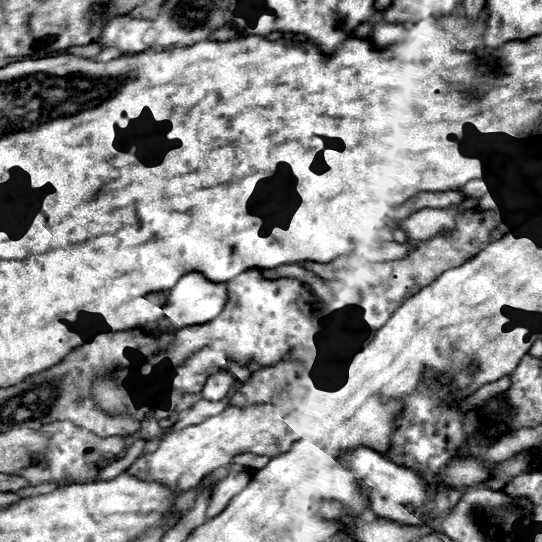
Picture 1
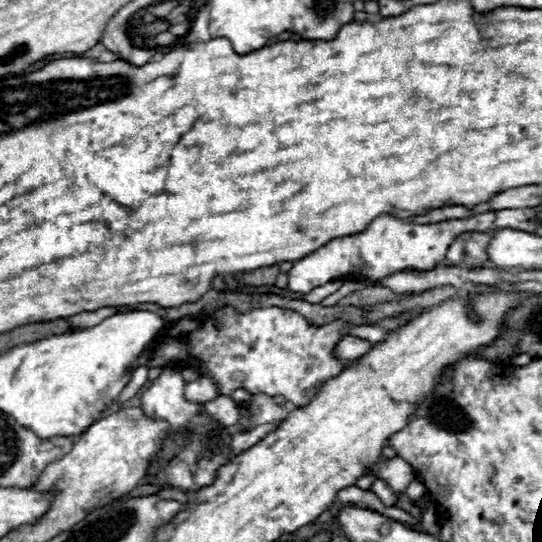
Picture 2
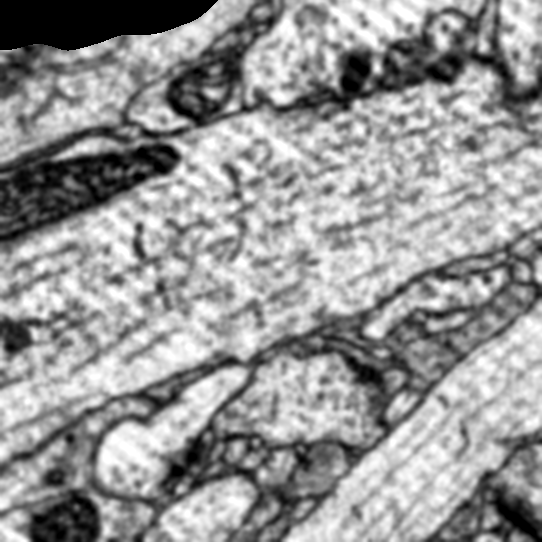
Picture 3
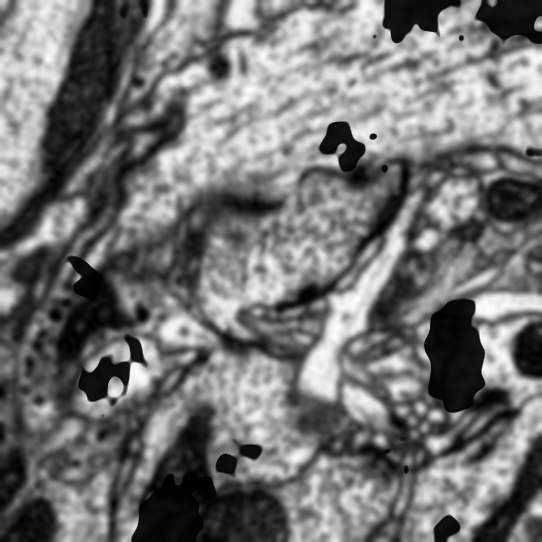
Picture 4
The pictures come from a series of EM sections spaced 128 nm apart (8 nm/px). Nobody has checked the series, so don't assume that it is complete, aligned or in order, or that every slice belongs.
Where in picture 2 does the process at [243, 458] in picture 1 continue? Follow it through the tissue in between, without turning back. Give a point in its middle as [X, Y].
[239, 443]

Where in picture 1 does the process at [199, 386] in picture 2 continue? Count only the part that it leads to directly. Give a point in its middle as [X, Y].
[199, 413]

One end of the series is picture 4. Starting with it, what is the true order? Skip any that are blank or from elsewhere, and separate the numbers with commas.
4, 2, 3, 1

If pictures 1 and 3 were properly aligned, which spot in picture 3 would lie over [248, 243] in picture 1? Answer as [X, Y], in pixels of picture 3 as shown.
[278, 319]

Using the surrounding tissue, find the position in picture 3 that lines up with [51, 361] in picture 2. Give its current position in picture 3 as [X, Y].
[125, 435]

